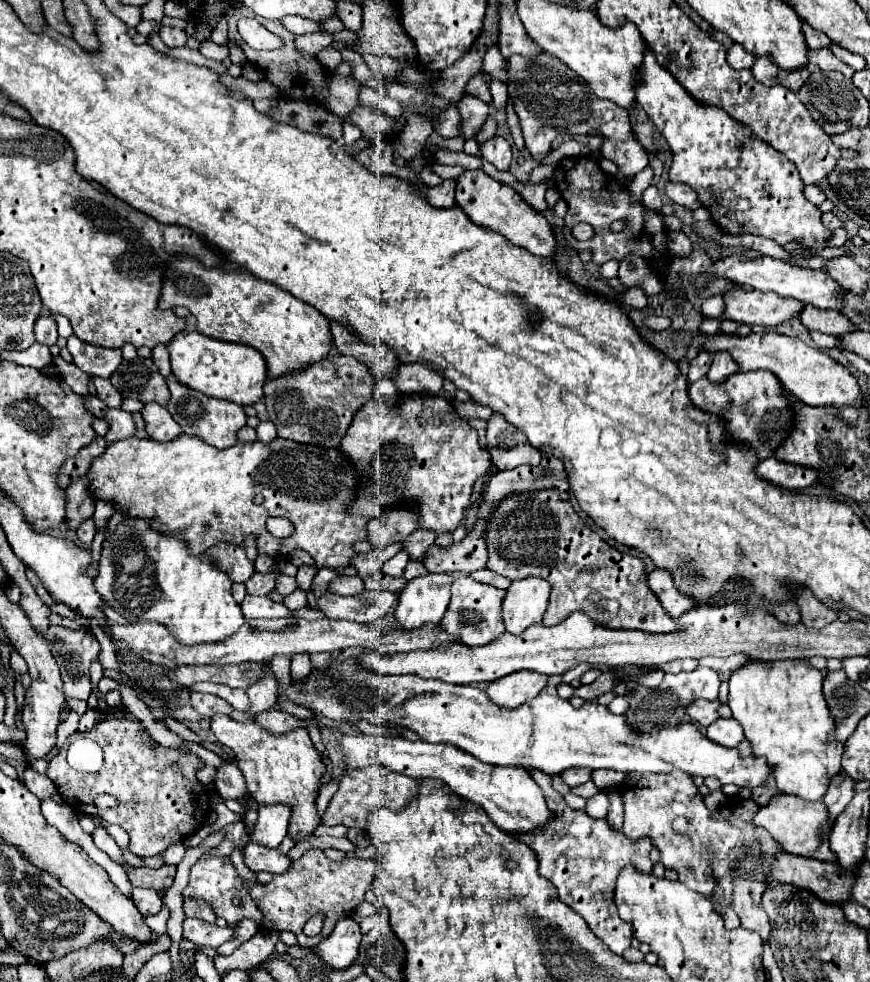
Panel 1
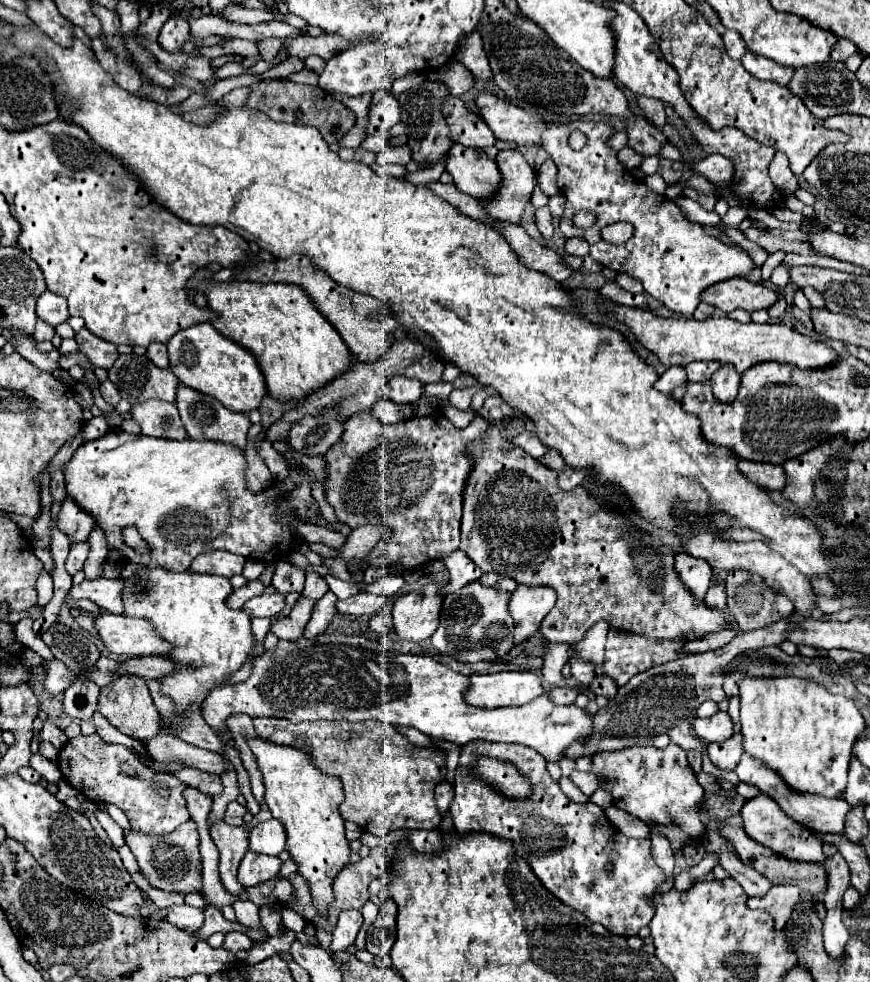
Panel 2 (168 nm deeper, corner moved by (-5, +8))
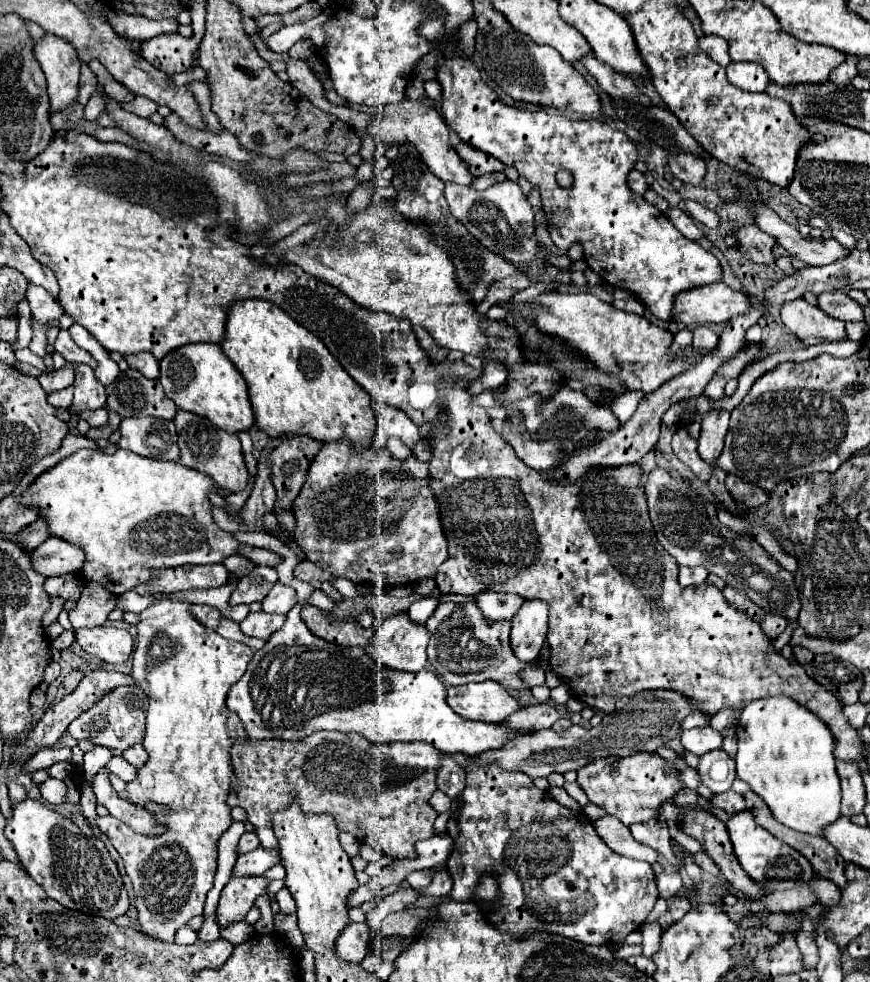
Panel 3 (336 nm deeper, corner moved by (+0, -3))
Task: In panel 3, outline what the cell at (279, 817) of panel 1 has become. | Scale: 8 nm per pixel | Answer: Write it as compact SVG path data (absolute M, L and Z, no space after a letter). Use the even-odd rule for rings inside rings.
M258 847L256 851L238 857L234 865L234 875L264 875L276 863L280 863L280 855L276 849Z

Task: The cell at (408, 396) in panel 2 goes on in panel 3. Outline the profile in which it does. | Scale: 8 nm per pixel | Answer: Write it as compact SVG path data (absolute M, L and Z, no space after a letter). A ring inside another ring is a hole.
M372 405L372 407L380 419L380 427L388 435L398 435L408 447L414 447L418 443L420 429L404 411L392 405Z

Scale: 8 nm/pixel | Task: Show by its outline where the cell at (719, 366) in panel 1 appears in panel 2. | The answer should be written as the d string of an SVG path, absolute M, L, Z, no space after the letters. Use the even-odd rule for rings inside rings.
M723 364L711 378L713 398L721 404L733 402L739 392L739 380L741 380L741 376L737 374L737 370L733 370L733 366L729 366L729 364Z

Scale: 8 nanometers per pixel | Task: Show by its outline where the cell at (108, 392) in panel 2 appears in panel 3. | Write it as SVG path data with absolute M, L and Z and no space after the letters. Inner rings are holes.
M96 409L96 411L88 411L82 413L82 419L86 419L90 423L90 427L104 427L108 423L108 409Z

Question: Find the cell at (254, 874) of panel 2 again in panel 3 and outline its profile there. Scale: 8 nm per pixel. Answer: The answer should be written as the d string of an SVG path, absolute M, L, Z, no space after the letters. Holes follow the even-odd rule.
M232 877L220 893L220 903L216 909L216 921L220 927L242 921L248 909L254 905L256 897L264 895L268 887L266 877Z

